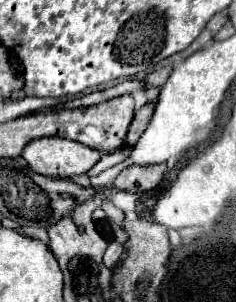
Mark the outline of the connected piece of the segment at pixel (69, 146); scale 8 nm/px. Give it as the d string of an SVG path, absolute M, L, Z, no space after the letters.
M64 138L32 140L22 152L28 166L36 174L48 178L72 178L86 174L100 160L100 156L102 154L98 150L90 150L80 142Z

